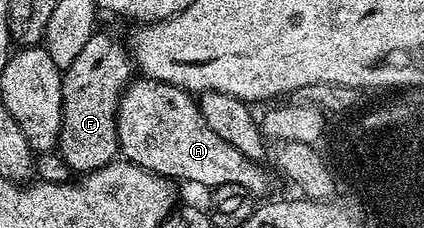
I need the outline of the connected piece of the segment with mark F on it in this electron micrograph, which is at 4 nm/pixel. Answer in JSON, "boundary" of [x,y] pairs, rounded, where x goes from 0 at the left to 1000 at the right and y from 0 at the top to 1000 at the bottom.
{"boundary":[[[241,132],[226,136],[191,237],[149,316],[144,588],[134,662],[170,759],[203,763],[262,715],[283,680],[276,526],[281,439],[314,351],[314,268],[290,211]]]}

